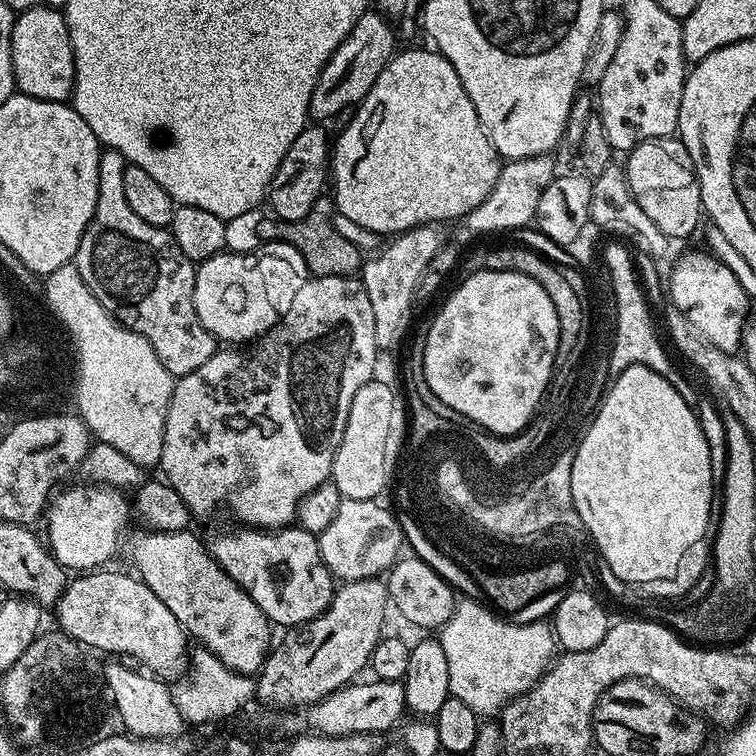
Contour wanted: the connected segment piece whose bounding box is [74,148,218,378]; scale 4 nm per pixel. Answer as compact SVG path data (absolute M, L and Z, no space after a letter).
M113 148L101 151L100 173L98 174L98 206L94 210L94 218L86 226L82 234L82 242L76 251L74 261L78 274L82 274L82 282L102 302L117 324L124 325L136 332L150 346L154 346L154 354L166 366L166 370L179 378L190 370L198 370L202 362L206 362L218 350L216 337L209 334L206 326L198 322L198 314L194 310L194 282L197 265L178 246L168 228L150 226L150 222L142 222L134 210L130 210L130 202L126 202L122 174L126 174L129 163L124 155Z

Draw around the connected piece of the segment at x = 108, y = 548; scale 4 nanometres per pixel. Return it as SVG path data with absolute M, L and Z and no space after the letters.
M91 482L84 484L76 484L65 492L57 491L46 509L46 544L52 557L66 570L96 570L107 565L104 563L115 554L124 536L128 512L130 516L130 500L121 489Z

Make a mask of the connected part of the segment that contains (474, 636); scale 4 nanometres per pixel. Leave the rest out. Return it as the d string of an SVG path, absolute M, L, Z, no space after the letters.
M461 599L449 620L438 629L438 639L442 651L446 653L446 666L450 670L448 691L466 702L466 706L470 706L470 710L477 714L499 713L514 697L530 691L544 677L545 670L558 652L558 641L551 623L511 624L508 620L511 619L497 614L491 607L483 608L476 600Z

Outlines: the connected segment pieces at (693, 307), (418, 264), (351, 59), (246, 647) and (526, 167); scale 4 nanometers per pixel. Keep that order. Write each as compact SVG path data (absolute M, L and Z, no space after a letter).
M688 252L677 258L668 276L671 307L678 309L718 350L735 353L744 343L744 327L750 319L748 295L742 290L742 282L726 270L722 261L701 252Z
M435 223L422 224L419 228L409 228L406 232L393 235L392 240L383 245L375 254L363 261L362 279L366 295L370 297L370 306L374 309L374 338L377 349L392 348L404 336L408 328L408 315L412 312L412 304L416 300L416 287L426 271L429 262L445 243L446 236L439 232Z
M369 10L358 18L354 30L330 54L318 82L314 86L314 94L310 94L309 117L316 122L328 120L339 112L355 109L361 100L370 94L374 82L378 82L378 74L386 70L392 57L398 51L396 36L392 33L393 21L379 10Z
M151 530L143 533L132 544L132 564L135 575L146 582L146 586L150 586L150 590L154 590L154 594L158 594L158 598L162 598L162 602L166 602L170 614L174 614L174 618L178 618L178 622L183 626L185 632L193 641L196 640L201 649L210 654L214 654L214 658L218 658L218 662L222 662L230 670L240 672L244 676L252 676L259 673L260 667L264 664L264 659L268 657L269 652L274 647L274 639L272 640L272 631L274 625L266 614L262 614L262 610L258 610L258 602L254 602L254 598L250 598L250 594L246 594L246 590L242 590L242 586L238 582L234 582L234 578L230 578L230 574L226 574L226 570L222 570L222 566L218 566L218 562L213 558L211 551L192 533L192 530L181 530L178 532L154 532Z
M551 155L531 156L525 160L509 160L498 174L498 182L494 182L494 190L468 213L466 223L472 232L508 232L511 228L524 228L533 223L538 210L538 198L542 198L542 190L550 186L558 169Z

